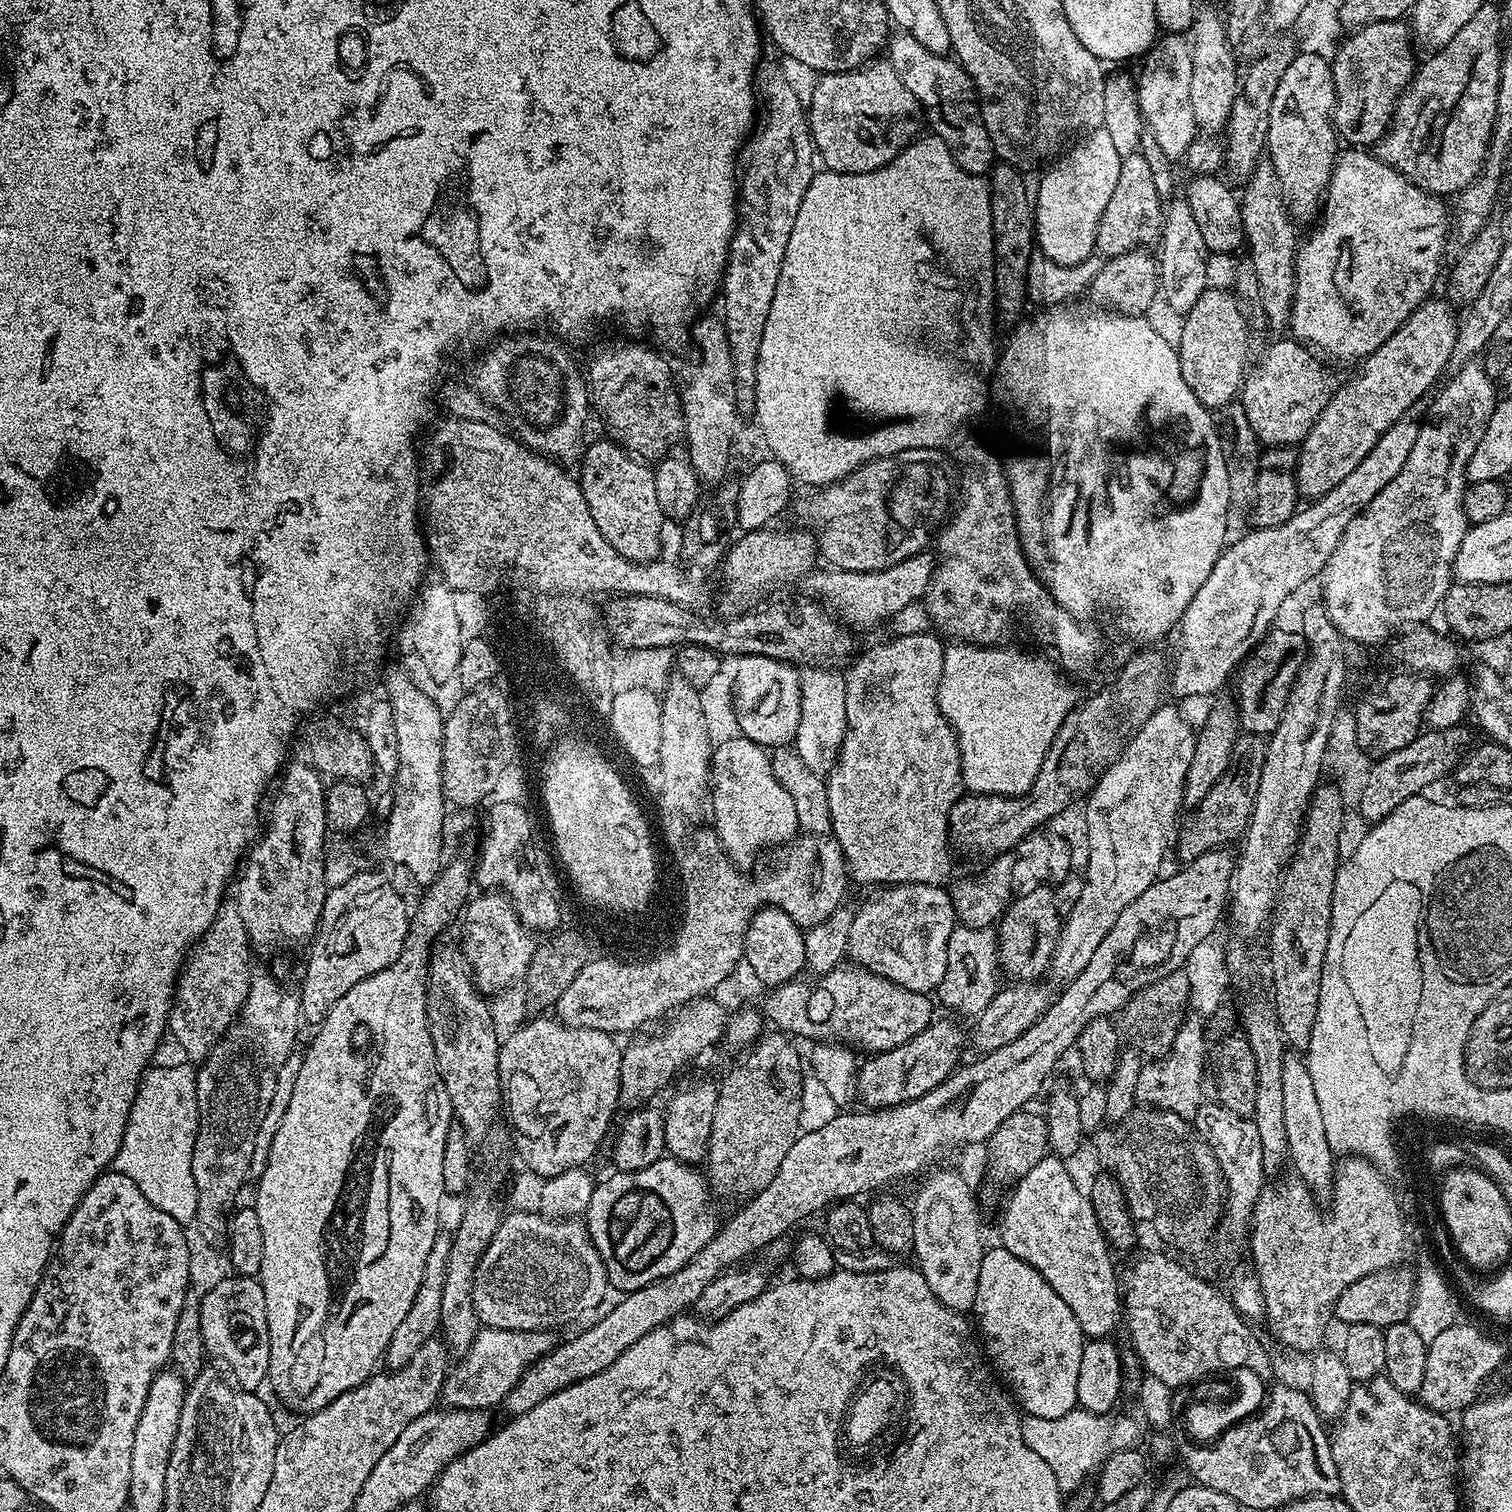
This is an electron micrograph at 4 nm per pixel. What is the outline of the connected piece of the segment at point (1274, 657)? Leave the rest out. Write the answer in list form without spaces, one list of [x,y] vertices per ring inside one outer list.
[[[1276,626],[1248,653],[1234,676],[1236,696],[1234,703],[1240,710],[1240,726],[1245,733],[1267,737],[1279,724],[1280,715],[1286,706],[1296,675],[1299,674],[1308,656],[1307,642],[1300,630],[1291,632],[1288,628]]]

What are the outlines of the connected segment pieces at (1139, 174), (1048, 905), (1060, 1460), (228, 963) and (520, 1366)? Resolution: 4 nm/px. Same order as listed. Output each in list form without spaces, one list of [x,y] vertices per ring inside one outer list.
[[[1139,154],[1123,157],[1121,177],[1115,183],[1114,194],[1098,222],[1095,251],[1110,257],[1129,252],[1132,248],[1151,245],[1151,240],[1155,241],[1161,235],[1161,223],[1162,201],[1151,178],[1146,158]]]
[[[1041,886],[1025,896],[1017,895],[998,920],[996,945],[1000,948],[1000,971],[1012,982],[1032,982],[1052,960],[1062,927],[1062,912],[1056,909],[1051,887]]]
[[[1081,1408],[1072,1409],[1060,1418],[1038,1418],[1025,1415],[1021,1419],[1023,1441],[1034,1454],[1045,1459],[1058,1481],[1061,1493],[1072,1494],[1079,1491],[1080,1484],[1099,1465],[1105,1455],[1110,1440],[1110,1419],[1107,1415],[1098,1416]]]
[[[235,906],[221,907],[206,934],[188,953],[176,982],[172,1009],[168,1012],[167,1031],[180,1043],[189,1061],[203,1062],[208,1057],[208,1051],[240,1015],[252,985],[252,955],[254,952],[246,926],[242,926],[242,914],[238,914]]]
[[[481,1327],[477,1332],[470,1350],[463,1353],[460,1360],[444,1377],[442,1400],[448,1408],[465,1408],[474,1410],[495,1409],[504,1401],[504,1396],[522,1378],[522,1374],[535,1360],[552,1351],[554,1347],[553,1333],[548,1330],[539,1332],[515,1332],[514,1330],[498,1330]]]

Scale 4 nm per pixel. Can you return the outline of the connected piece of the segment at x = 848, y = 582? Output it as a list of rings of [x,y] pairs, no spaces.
[[[925,550],[919,552],[917,556],[906,558],[894,566],[884,568],[880,572],[841,572],[839,570],[828,570],[832,572],[820,572],[813,570],[803,577],[804,584],[803,595],[815,602],[821,609],[827,610],[841,625],[849,629],[854,628],[872,628],[875,624],[887,621],[902,606],[910,606],[917,603],[923,597],[924,591],[928,588],[928,583],[932,577],[934,567],[934,556],[931,551]]]

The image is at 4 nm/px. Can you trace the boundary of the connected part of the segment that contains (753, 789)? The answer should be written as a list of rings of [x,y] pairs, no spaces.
[[[739,734],[719,741],[712,750],[710,778],[712,830],[737,867],[749,869],[760,849],[783,845],[796,838],[799,824],[794,798],[774,776],[771,757],[763,745]]]

